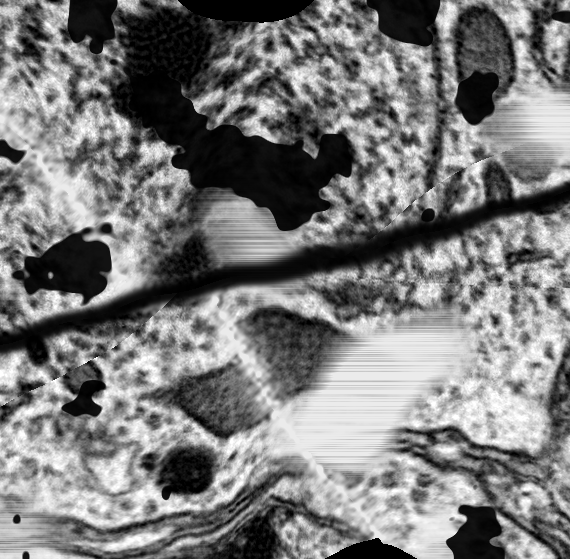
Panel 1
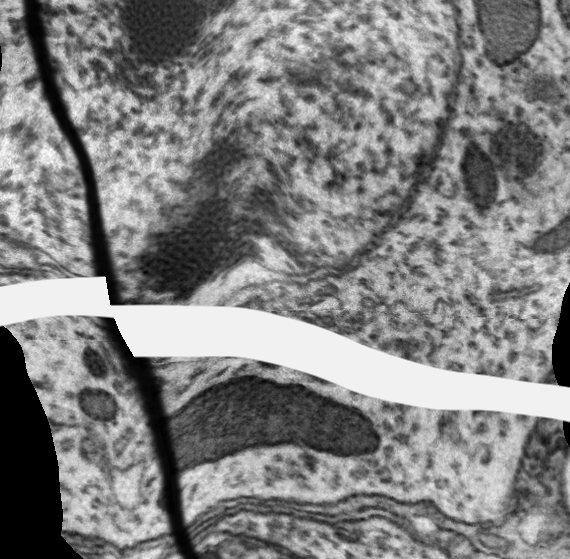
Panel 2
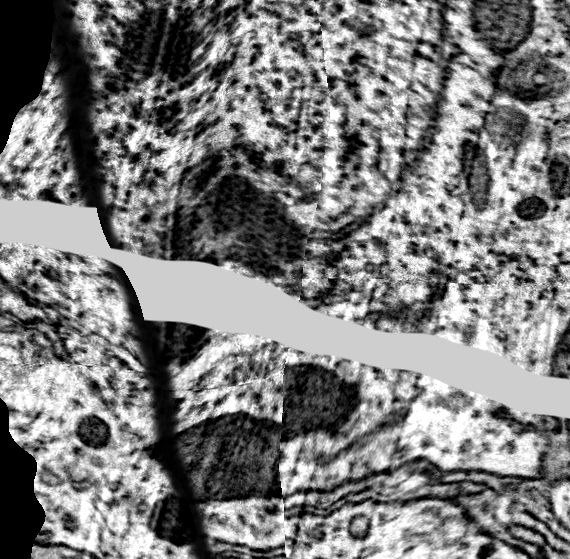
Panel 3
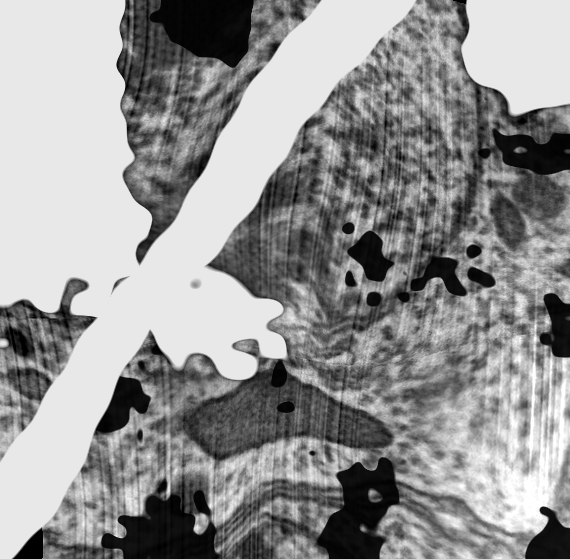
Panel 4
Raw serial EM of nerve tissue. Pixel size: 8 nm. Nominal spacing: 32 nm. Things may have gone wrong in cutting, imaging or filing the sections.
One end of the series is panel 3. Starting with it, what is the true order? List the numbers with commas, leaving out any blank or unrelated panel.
3, 1, 4, 2

